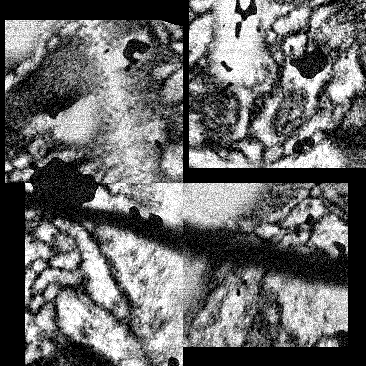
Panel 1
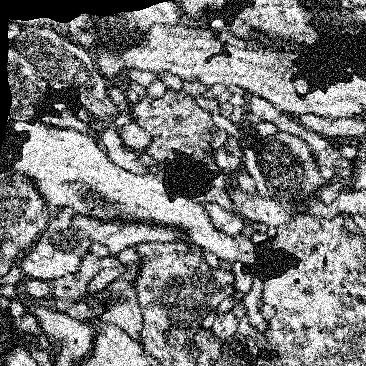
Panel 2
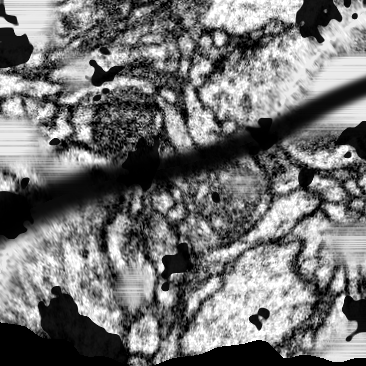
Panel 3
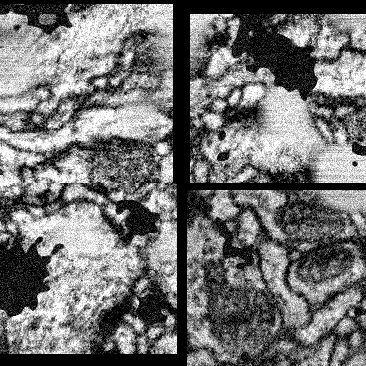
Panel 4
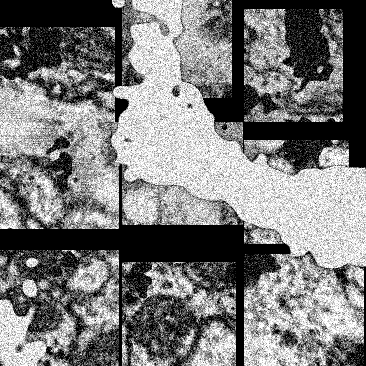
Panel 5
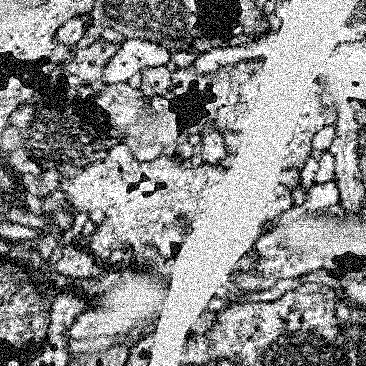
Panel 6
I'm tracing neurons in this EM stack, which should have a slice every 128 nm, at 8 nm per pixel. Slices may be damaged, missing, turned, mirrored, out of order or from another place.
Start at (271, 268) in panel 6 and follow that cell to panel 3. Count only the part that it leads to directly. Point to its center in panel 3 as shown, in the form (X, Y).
(327, 142)

